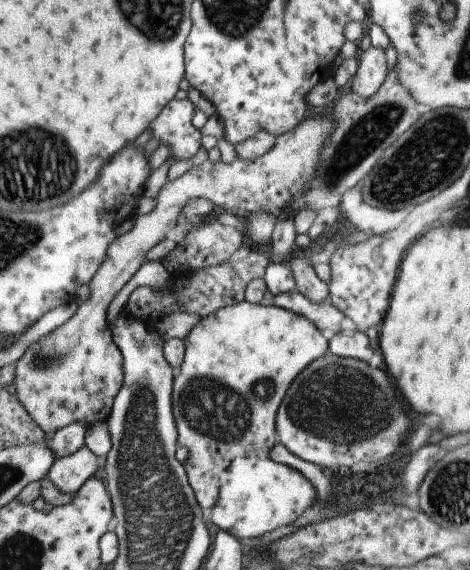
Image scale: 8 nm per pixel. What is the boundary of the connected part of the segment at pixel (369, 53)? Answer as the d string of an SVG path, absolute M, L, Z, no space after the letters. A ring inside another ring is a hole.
M370 45L364 51L358 51L358 63L352 76L351 90L362 97L373 94L383 82L387 71L384 48Z

